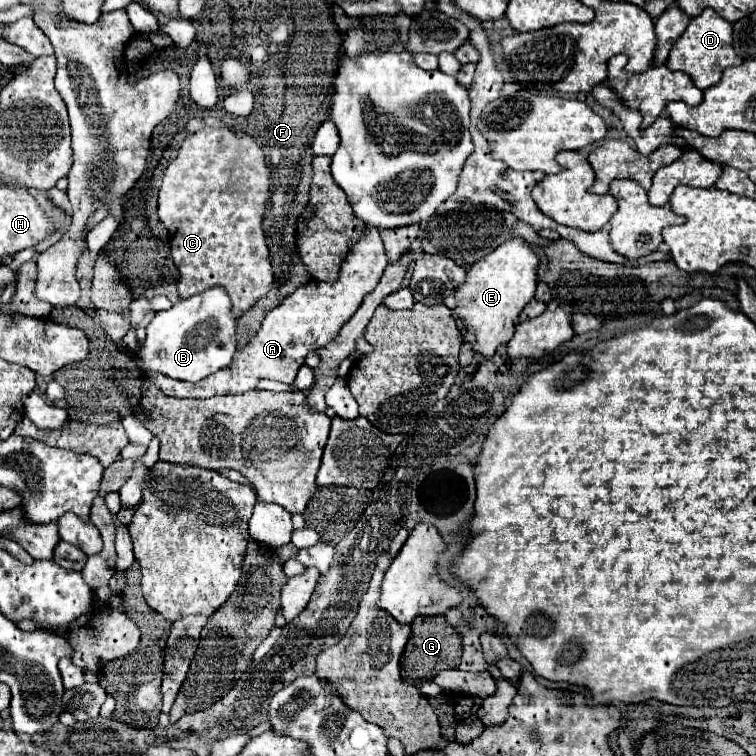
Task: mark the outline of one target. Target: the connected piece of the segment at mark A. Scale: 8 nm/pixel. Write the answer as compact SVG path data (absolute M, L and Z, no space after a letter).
M366 225L362 241L358 241L358 245L354 245L354 249L350 249L350 253L346 255L346 261L342 261L338 281L324 283L324 281L312 279L306 285L298 287L288 297L284 297L278 307L268 311L256 335L240 351L234 353L232 365L216 371L214 375L198 383L176 381L160 373L148 373L148 371L146 375L166 395L192 397L192 399L208 399L208 397L226 395L226 393L246 393L250 389L256 389L256 383L260 379L274 379L274 381L292 385L298 375L298 369L304 365L306 355L326 345L338 335L342 325L356 313L362 299L378 285L386 265L388 265L388 257L384 253L378 229L374 229L372 225Z

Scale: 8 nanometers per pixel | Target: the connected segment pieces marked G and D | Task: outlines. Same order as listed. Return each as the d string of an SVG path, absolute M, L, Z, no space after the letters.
M442 615L438 617L418 617L412 623L412 635L406 643L406 649L402 651L402 661L400 661L400 671L404 679L420 679L420 681L430 681L430 673L438 673L444 669L456 669L460 665L460 655L462 655L462 641L460 635L452 625L446 623Z
M704 9L698 17L692 17L686 31L672 45L666 67L670 71L682 71L696 81L698 89L708 89L716 85L726 67L740 65L742 59L732 49L732 25L720 17L714 9Z

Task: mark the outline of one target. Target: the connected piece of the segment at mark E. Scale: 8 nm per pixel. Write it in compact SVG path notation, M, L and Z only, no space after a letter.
M512 239L470 267L466 281L454 291L454 317L462 321L464 329L460 331L460 337L462 341L470 343L474 353L490 359L500 345L510 341L520 311L534 297L538 261L538 255L534 255L524 239Z

